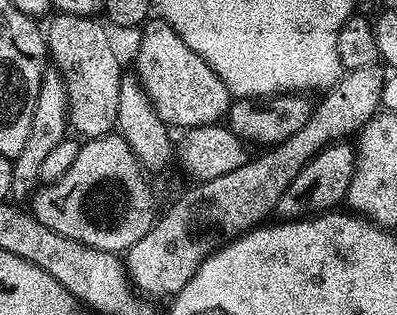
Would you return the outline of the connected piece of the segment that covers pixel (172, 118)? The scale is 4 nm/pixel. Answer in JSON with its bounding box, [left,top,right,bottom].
[137,18,231,130]

